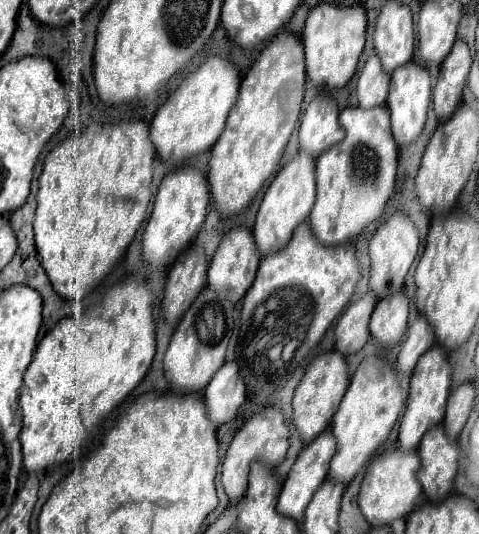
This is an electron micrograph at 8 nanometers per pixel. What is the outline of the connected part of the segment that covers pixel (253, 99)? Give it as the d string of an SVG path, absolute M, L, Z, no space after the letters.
M281 31L261 51L239 87L239 99L229 113L225 131L211 149L209 191L223 217L245 211L259 189L279 169L287 141L295 129L305 95L305 55L301 39Z

